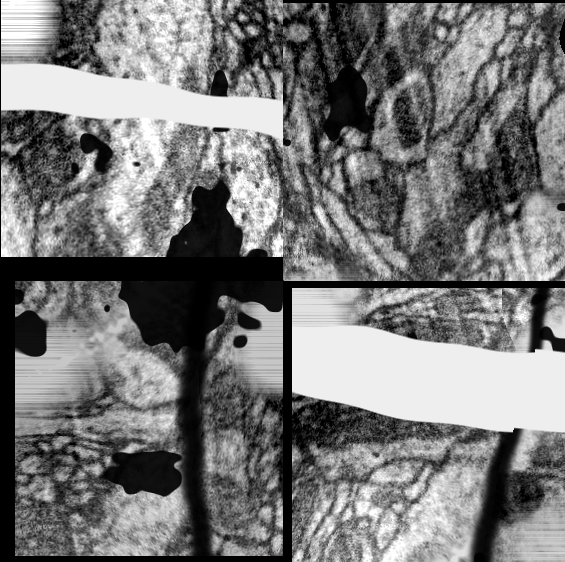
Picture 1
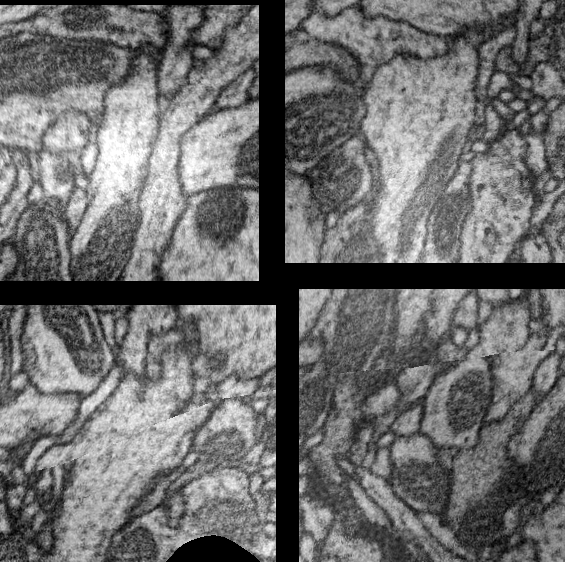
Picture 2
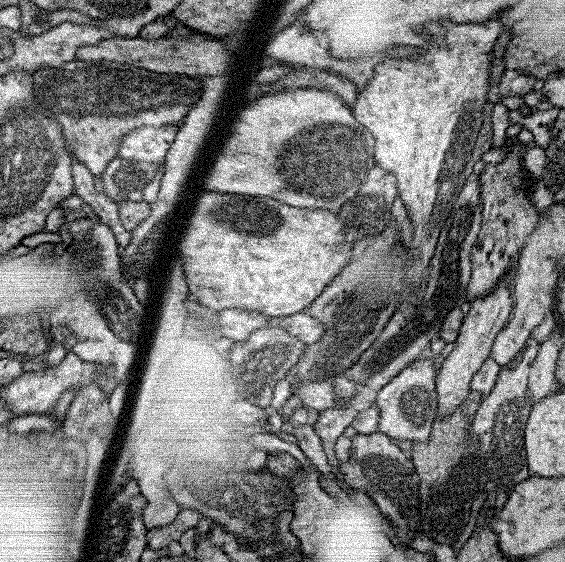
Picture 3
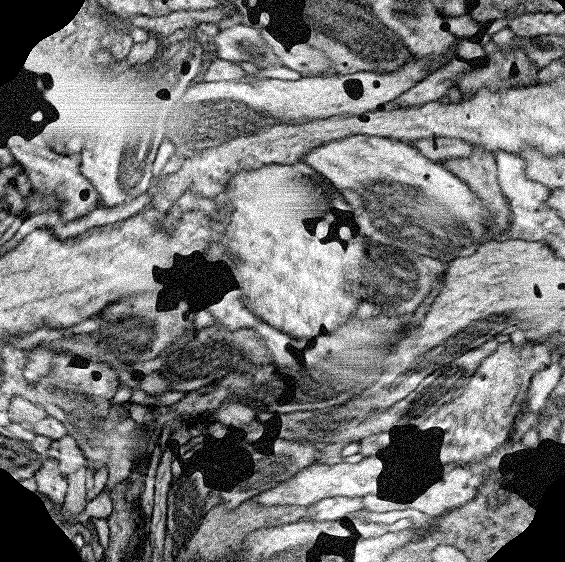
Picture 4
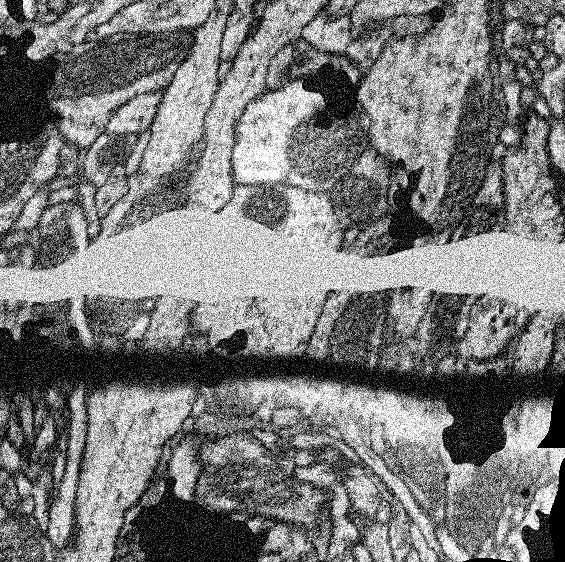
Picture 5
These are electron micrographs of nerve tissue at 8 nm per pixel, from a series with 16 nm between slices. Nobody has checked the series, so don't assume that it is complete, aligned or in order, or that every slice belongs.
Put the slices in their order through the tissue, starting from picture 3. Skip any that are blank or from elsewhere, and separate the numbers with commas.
3, 5, 4, 2, 1

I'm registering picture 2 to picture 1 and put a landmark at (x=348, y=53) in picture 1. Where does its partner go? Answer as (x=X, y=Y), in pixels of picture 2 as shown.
(x=354, y=362)

